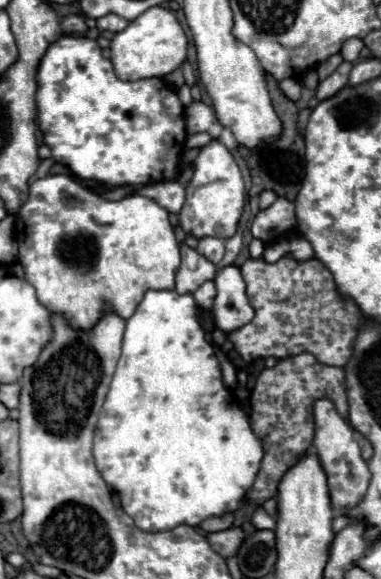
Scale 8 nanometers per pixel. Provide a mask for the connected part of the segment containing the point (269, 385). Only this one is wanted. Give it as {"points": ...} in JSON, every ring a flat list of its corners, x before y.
{"points":[[299,353,293,357,279,359,271,369,263,369,257,377,257,383,251,391,251,427,257,437,263,441,263,461,257,473,257,479,247,493,247,499,263,505,265,499,277,495,277,485,283,473,313,445,313,401,329,397,337,411,347,419,347,401,345,401,345,371,341,367,321,365,311,353]]}

